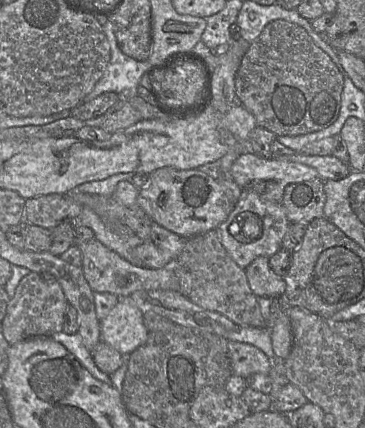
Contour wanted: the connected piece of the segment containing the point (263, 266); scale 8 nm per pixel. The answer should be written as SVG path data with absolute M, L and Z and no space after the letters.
M257 257L244 271L249 286L257 297L275 298L286 290L283 277L275 274L269 266L269 258Z

